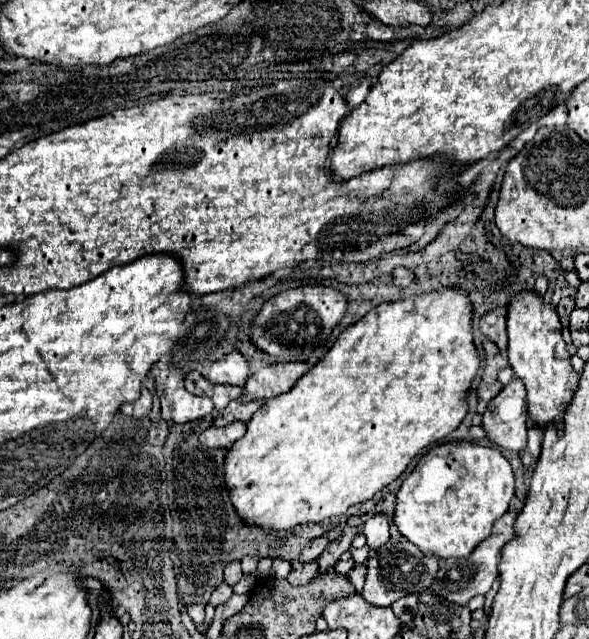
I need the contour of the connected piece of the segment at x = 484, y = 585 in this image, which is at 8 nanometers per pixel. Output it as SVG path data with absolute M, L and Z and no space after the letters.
M505 512L501 520L495 522L493 526L493 534L483 540L479 546L475 546L475 550L469 554L469 558L449 558L449 560L443 560L441 562L441 568L439 568L439 574L433 582L433 592L445 596L449 602L455 602L455 604L461 604L465 606L473 596L477 594L487 594L491 590L491 584L497 580L499 576L499 560L501 560L501 546L505 546L509 540L515 538L515 518L517 518L517 512Z

